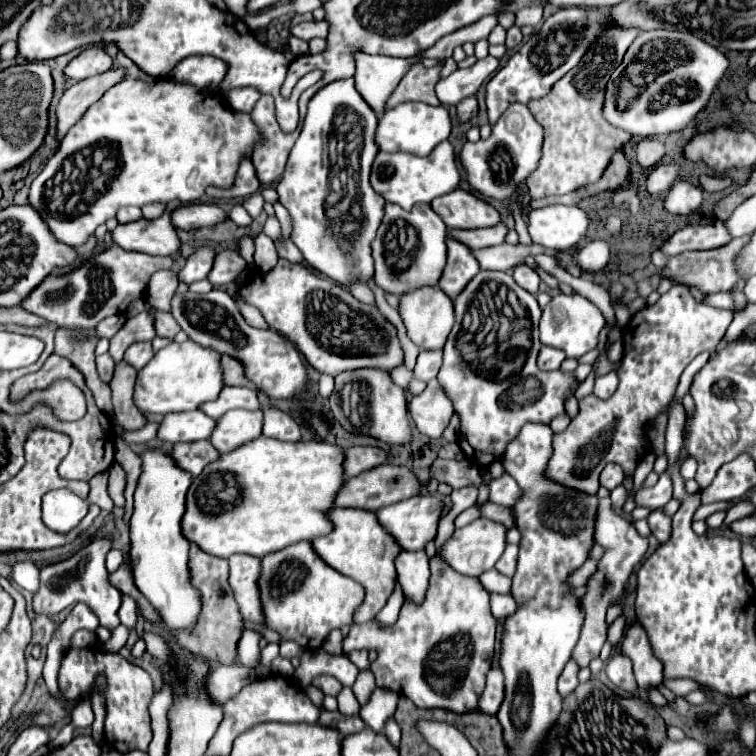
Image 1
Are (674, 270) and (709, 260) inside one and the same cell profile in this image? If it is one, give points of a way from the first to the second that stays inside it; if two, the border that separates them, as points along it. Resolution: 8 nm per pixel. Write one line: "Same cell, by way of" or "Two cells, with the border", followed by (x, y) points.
Same cell, by way of (696, 276)

